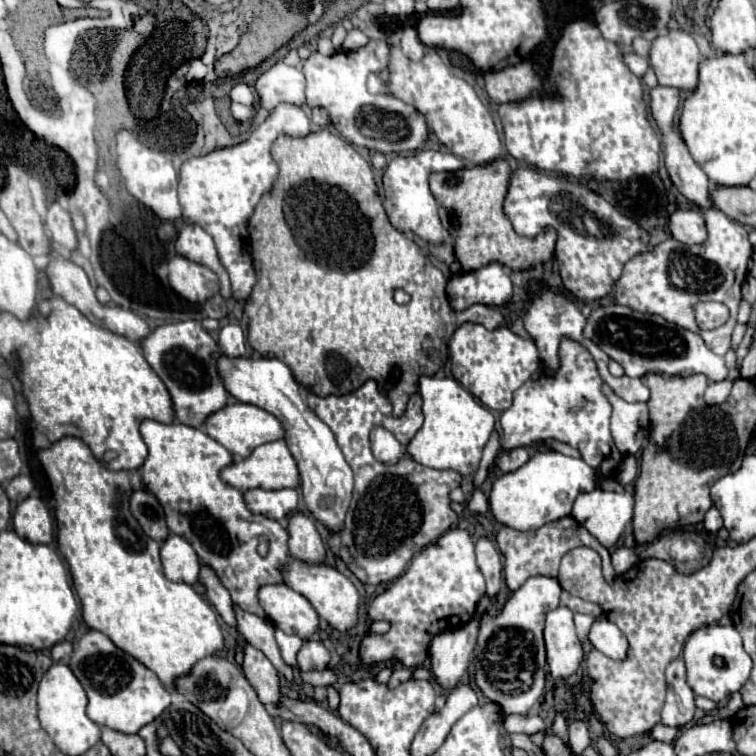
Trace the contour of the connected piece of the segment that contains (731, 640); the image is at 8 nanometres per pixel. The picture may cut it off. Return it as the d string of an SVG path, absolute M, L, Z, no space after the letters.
M705 626L695 630L685 642L683 660L687 666L687 684L691 690L713 702L723 702L733 692L737 692L747 682L753 666L751 656L743 650L741 634L733 626Z

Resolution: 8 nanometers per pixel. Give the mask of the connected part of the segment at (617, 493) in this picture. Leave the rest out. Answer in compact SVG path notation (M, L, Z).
M603 478L601 486L597 486L593 492L577 496L571 516L583 524L605 548L611 550L619 542L627 522L633 518L633 496L615 478Z

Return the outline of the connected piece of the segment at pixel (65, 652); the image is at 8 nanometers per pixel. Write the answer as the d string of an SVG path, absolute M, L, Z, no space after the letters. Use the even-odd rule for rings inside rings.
M59 642L59 644L55 644L53 648L51 648L51 658L55 660L55 662L59 662L59 660L65 660L67 656L69 656L69 652L73 652L73 644L71 642Z

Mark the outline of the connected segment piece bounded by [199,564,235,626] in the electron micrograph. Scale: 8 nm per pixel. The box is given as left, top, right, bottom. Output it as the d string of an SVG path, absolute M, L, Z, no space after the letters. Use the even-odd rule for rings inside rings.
M201 564L201 568L199 568L199 582L205 588L207 600L217 608L217 612L221 614L225 624L235 626L235 612L231 608L231 596L227 592L227 588L221 584L221 580L217 578L217 574L207 564Z

